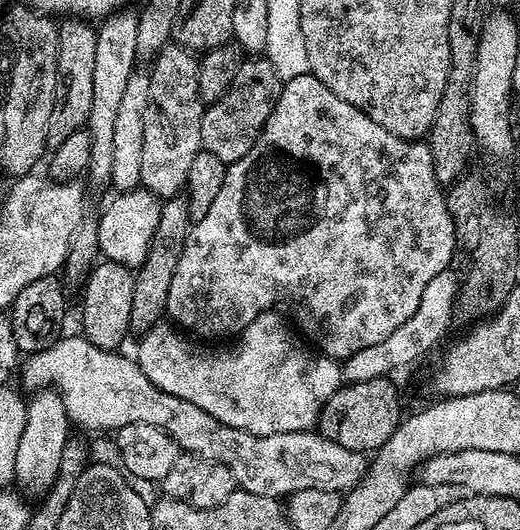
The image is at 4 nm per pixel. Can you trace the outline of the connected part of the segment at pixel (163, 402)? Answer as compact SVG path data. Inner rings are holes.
M79 334L76 335L70 336L69 339L57 338L56 342L51 343L46 349L31 352L22 363L22 375L24 371L26 386L32 387L31 389L51 389L63 395L69 424L76 426L77 423L88 431L100 431L96 433L115 433L121 427L135 423L160 427L180 446L181 452L191 453L213 463L221 463L223 467L231 467L237 488L255 495L287 497L302 489L326 489L345 493L358 486L360 479L367 472L369 460L365 452L342 449L342 445L334 445L334 441L312 429L273 435L251 435L242 429L234 429L210 417L206 409L198 409L198 405L182 401L182 397L174 397L158 389L152 384L150 377L142 373L135 358L128 356L127 359L126 356L120 355L124 353L98 349L98 345L94 345Z

